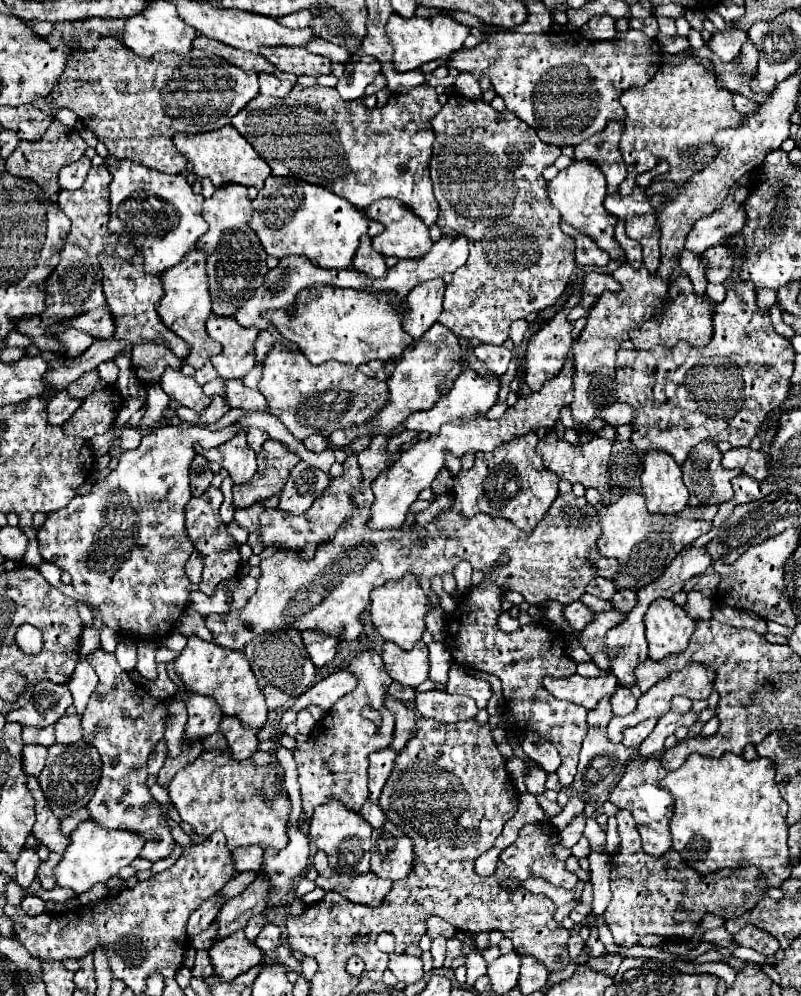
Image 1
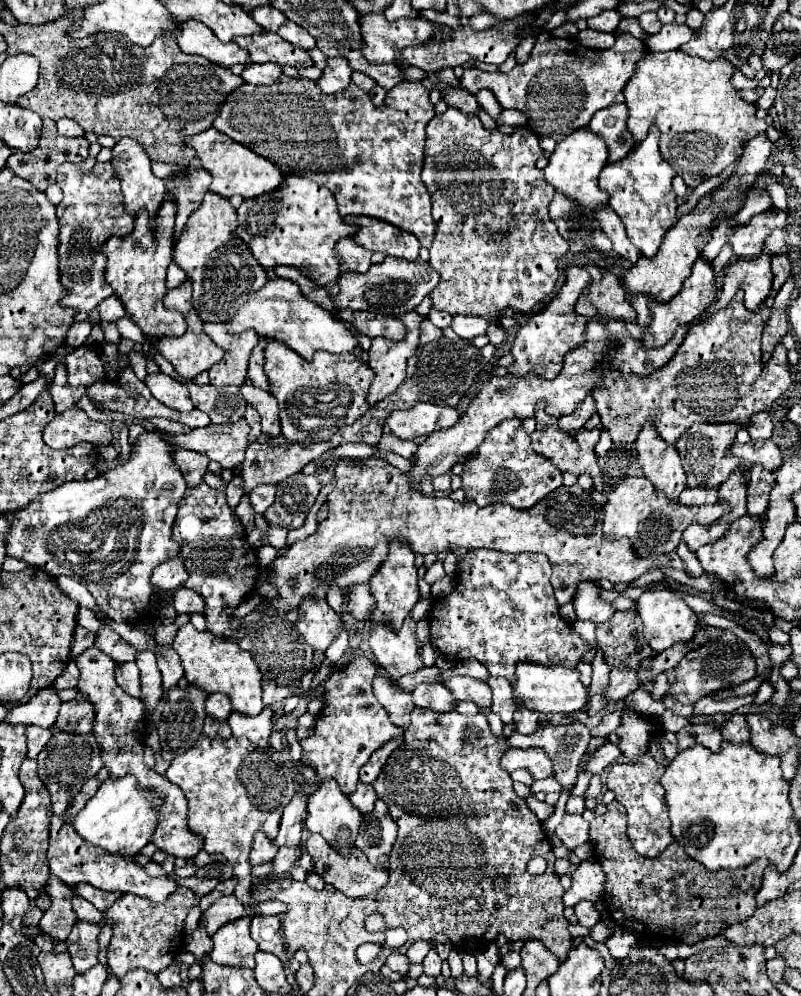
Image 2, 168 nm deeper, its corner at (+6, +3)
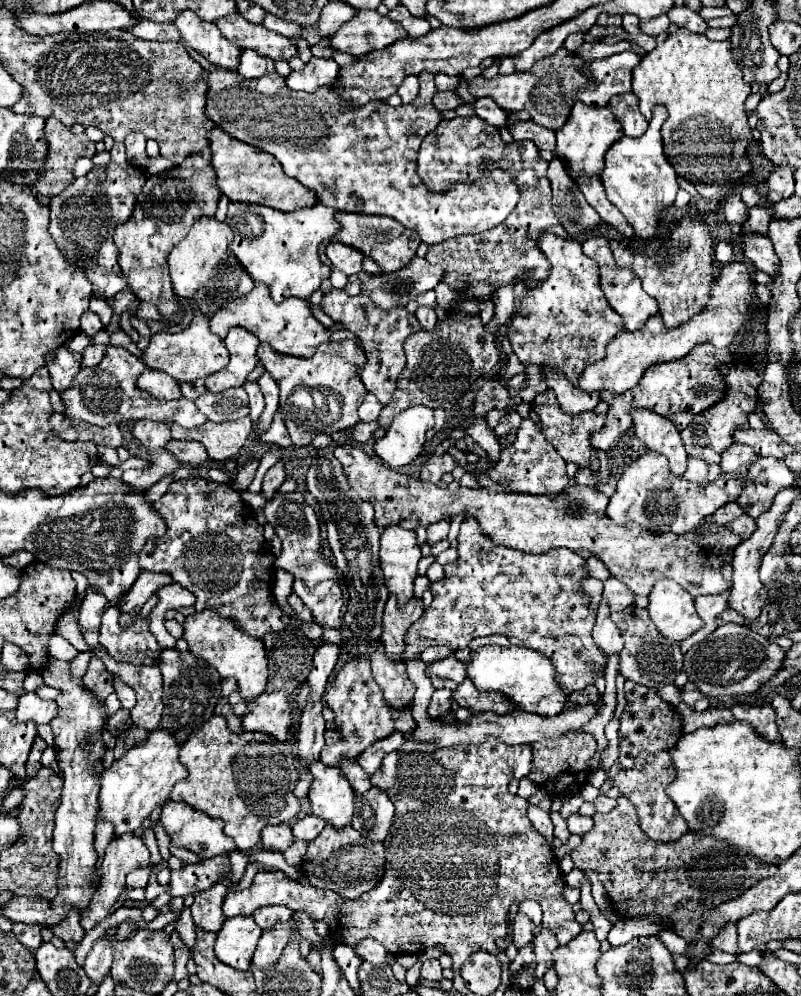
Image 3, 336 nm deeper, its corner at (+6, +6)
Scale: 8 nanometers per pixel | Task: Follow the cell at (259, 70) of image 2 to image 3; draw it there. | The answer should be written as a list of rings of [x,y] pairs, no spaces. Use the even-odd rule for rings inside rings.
[[[242,50],[240,54],[240,64],[238,64],[238,74],[244,78],[260,78],[264,74],[274,72],[274,62],[268,60],[266,56],[256,56],[256,52]]]

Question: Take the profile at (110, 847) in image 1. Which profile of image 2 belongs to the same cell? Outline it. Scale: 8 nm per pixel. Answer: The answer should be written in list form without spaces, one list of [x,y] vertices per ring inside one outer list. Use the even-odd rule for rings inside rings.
[[[126,775],[122,779],[106,779],[98,793],[84,805],[84,809],[74,819],[76,833],[86,839],[88,843],[102,847],[110,855],[124,855],[134,857],[140,853],[140,849],[150,841],[158,815],[156,807],[162,803],[162,799],[154,793],[140,791],[136,787],[136,779]]]

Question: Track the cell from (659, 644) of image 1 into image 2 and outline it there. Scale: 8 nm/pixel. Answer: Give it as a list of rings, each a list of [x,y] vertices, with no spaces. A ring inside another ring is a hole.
[[[644,591],[640,595],[640,599],[636,601],[636,609],[644,623],[644,637],[648,639],[648,643],[654,651],[660,653],[680,641],[688,643],[694,639],[694,629],[698,625],[698,617],[680,597],[672,595],[670,591]]]

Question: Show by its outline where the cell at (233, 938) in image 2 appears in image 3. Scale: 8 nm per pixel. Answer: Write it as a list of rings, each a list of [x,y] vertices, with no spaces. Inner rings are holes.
[[[252,916],[228,918],[218,932],[214,952],[220,962],[236,970],[248,970],[260,934],[262,928],[258,928]]]

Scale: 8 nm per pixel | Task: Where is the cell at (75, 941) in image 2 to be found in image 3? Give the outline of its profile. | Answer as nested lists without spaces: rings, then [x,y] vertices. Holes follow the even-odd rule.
[[[128,832],[128,836],[112,836],[110,844],[106,846],[106,854],[104,854],[104,862],[102,862],[102,880],[100,880],[100,886],[98,886],[92,902],[90,902],[90,908],[80,916],[82,928],[90,930],[100,920],[104,920],[108,916],[108,908],[116,902],[116,898],[126,888],[126,874],[128,874],[128,870],[146,868],[146,866],[150,866],[150,852],[148,852],[148,848],[144,846],[144,842],[134,832]]]

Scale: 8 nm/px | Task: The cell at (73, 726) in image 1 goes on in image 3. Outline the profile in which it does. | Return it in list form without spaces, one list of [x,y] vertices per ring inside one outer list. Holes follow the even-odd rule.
[[[92,656],[88,672],[84,674],[84,684],[98,700],[104,700],[108,694],[114,692],[114,674],[104,668],[104,662],[100,658]]]

